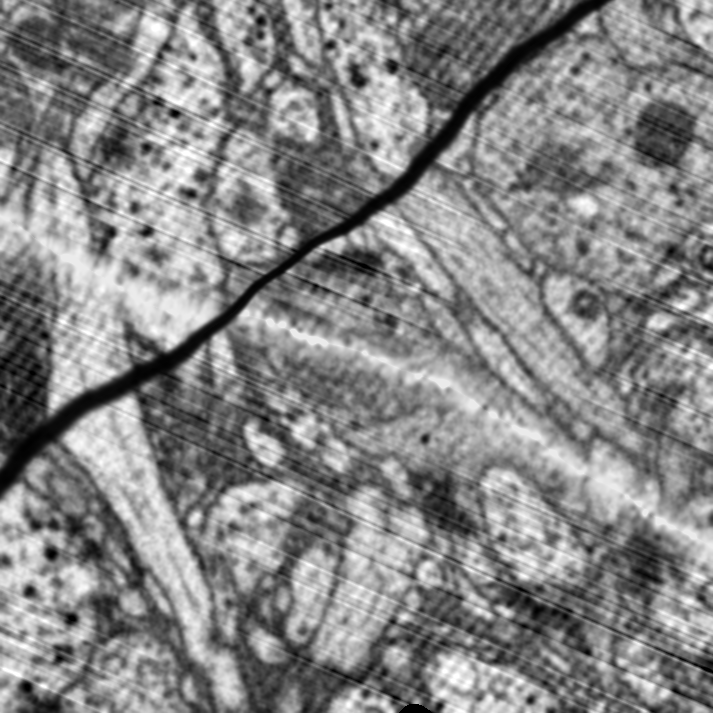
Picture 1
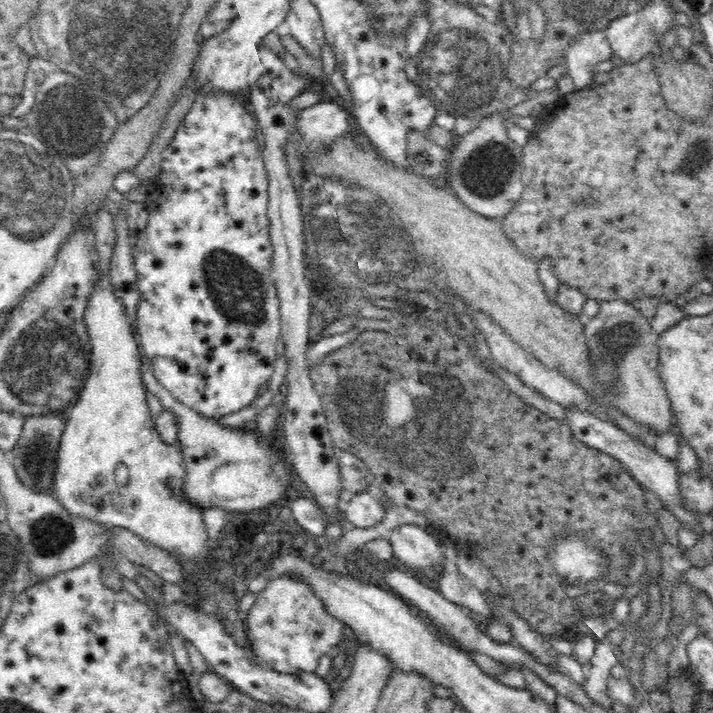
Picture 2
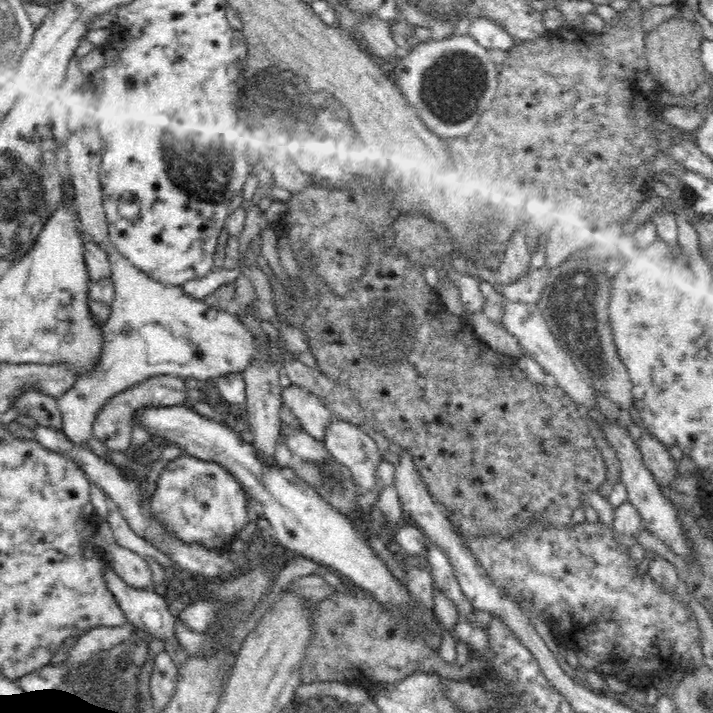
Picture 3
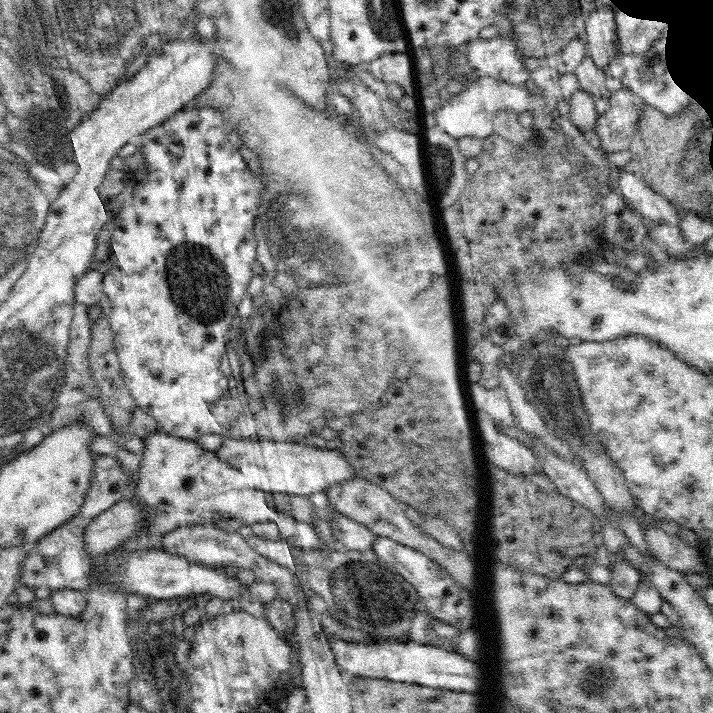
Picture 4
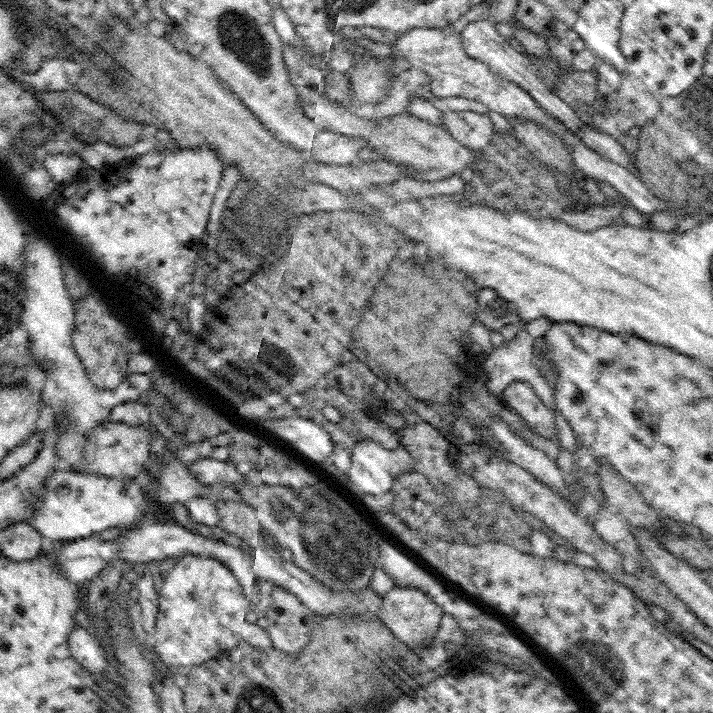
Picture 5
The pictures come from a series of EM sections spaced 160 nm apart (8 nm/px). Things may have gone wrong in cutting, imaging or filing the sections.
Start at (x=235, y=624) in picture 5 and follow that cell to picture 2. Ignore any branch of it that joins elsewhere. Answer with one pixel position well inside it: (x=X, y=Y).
(x=287, y=625)

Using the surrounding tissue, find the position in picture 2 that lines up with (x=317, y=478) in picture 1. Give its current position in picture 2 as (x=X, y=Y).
(x=376, y=542)

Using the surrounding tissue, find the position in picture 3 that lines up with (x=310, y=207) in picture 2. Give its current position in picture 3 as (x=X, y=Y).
(x=262, y=78)

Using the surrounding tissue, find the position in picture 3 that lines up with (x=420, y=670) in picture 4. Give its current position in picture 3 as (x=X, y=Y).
(x=362, y=568)

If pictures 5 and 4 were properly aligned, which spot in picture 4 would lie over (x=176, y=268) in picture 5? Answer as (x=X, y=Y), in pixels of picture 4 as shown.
(x=232, y=269)

